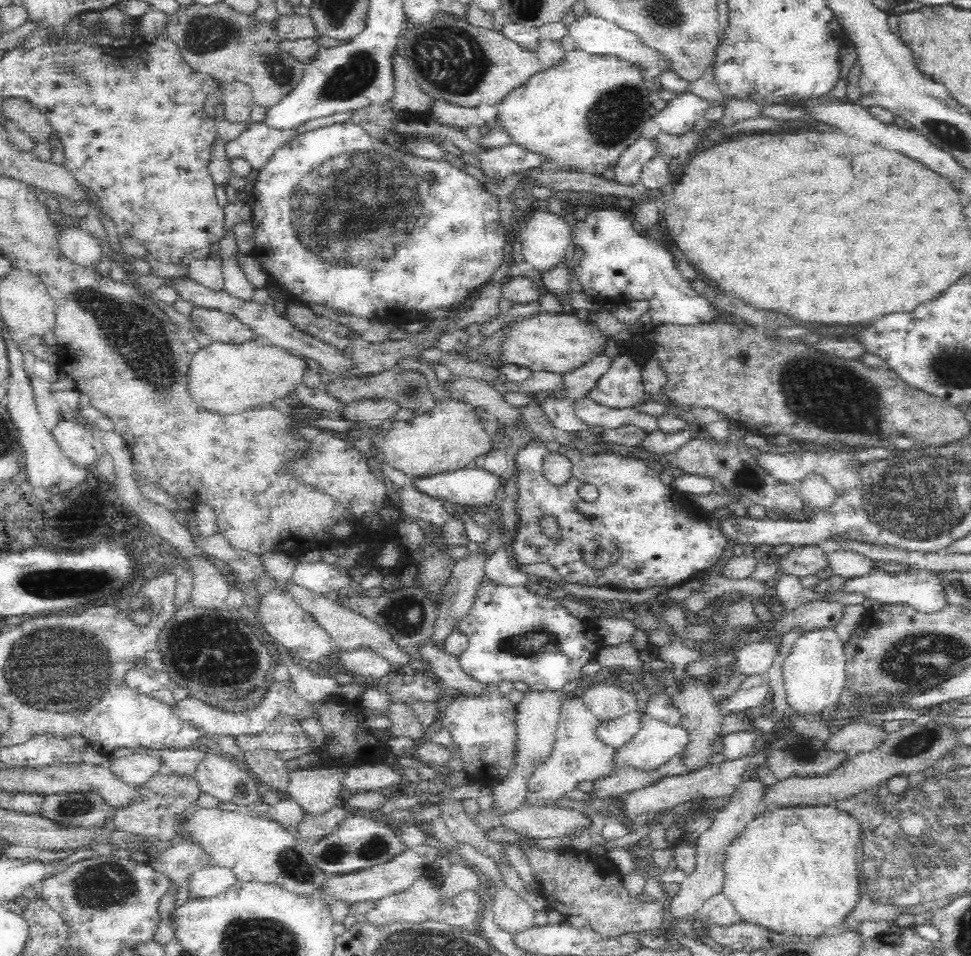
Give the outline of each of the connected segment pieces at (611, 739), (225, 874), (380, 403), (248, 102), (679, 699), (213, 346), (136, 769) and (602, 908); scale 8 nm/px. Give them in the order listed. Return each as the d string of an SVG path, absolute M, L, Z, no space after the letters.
M630 712L608 720L597 730L597 736L608 746L617 750L626 747L640 733L643 724L642 712Z
M211 865L190 874L187 882L188 896L206 898L226 892L230 886L237 883L234 872L230 868Z
M357 398L351 400L343 414L348 420L368 421L386 420L400 410L400 404L394 400L386 398Z
M230 81L221 89L219 97L224 104L224 116L228 122L239 123L250 118L254 104L250 85L246 82Z
M686 676L679 684L678 691L670 698L673 706L680 712L682 717L681 726L691 733L691 740L683 754L686 765L691 772L696 772L704 766L708 766L708 758L716 754L713 748L715 740L719 738L721 727L723 726L723 717L720 711L715 708L716 702L709 690L709 684L704 681Z
M261 338L250 340L242 344L232 344L214 340L205 348L199 348L191 355L190 366L186 378L187 391L194 404L218 412L224 417L231 416L234 412L244 412L246 409L271 406L276 399L283 399L290 394L293 386L303 380L307 364L300 356L296 356L286 349L275 347Z
M138 751L122 758L110 756L104 766L111 770L116 779L123 781L130 786L140 786L162 770L159 759L155 753Z
M518 839L516 844L526 856L533 876L540 882L540 898L549 910L556 909L565 916L580 915L590 927L606 938L636 931L654 933L662 928L667 914L666 905L646 897L633 897L622 882L620 871L606 854L598 856L574 848L544 850L528 844L528 839L526 842Z

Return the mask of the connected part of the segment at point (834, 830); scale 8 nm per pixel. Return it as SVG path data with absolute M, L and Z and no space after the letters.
M795 805L779 807L759 812L754 820L748 822L742 832L728 845L725 856L725 880L722 893L733 904L741 920L764 926L774 932L785 935L818 937L841 929L845 916L854 908L859 897L856 850L861 839L861 826L854 815L837 809L834 805Z

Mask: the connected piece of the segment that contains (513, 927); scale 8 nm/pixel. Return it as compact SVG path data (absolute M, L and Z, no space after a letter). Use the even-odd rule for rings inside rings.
M505 886L497 889L491 905L495 924L512 935L534 926L524 902L508 892Z

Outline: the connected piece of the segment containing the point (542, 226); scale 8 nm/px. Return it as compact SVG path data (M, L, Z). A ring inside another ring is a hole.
M532 207L530 216L521 222L520 230L518 242L522 245L525 266L531 266L540 273L558 266L564 260L568 247L572 246L571 227L564 221L563 214L542 212Z

